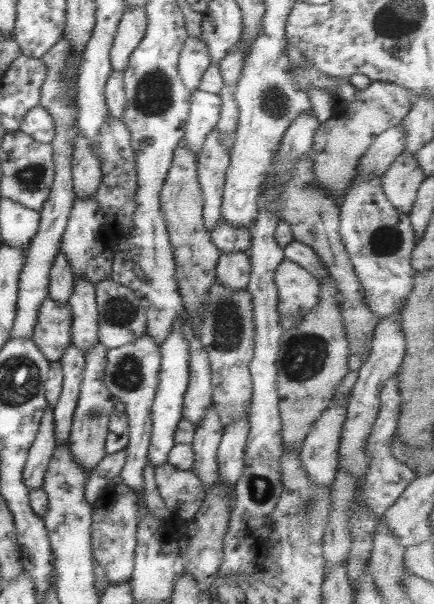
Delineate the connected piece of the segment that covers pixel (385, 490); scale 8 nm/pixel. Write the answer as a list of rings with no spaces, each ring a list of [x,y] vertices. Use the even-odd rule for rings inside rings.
[[[397,375],[390,376],[380,390],[380,409],[378,412],[373,433],[366,442],[367,454],[370,456],[369,470],[366,474],[363,488],[366,509],[378,520],[383,513],[401,496],[401,493],[416,479],[413,468],[401,464],[390,449],[390,442],[398,437],[397,426],[399,424],[399,404],[401,404],[401,393],[397,387]]]

